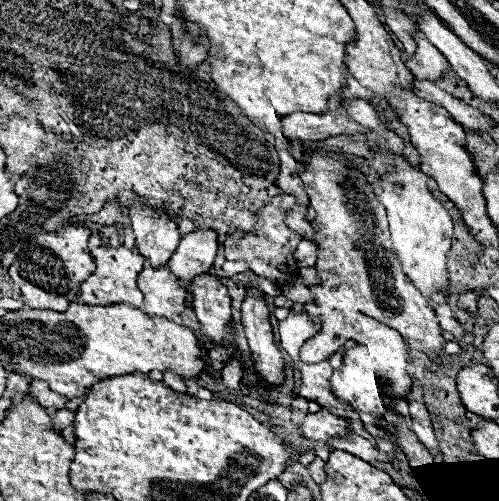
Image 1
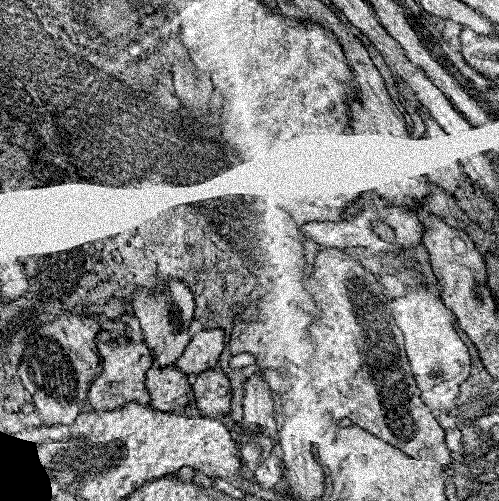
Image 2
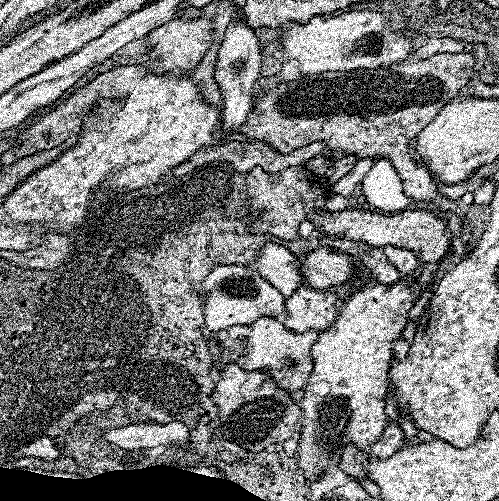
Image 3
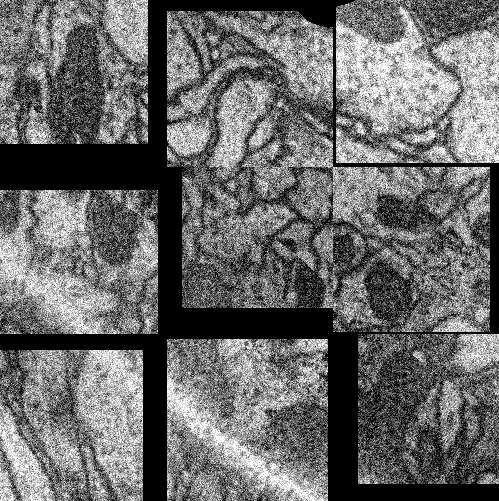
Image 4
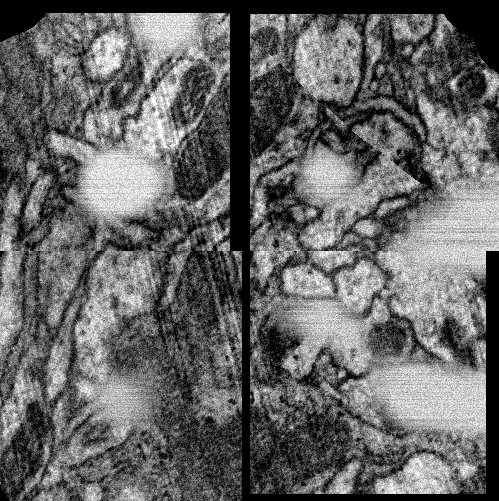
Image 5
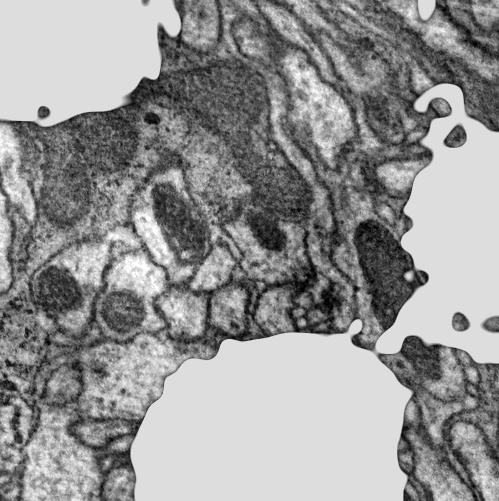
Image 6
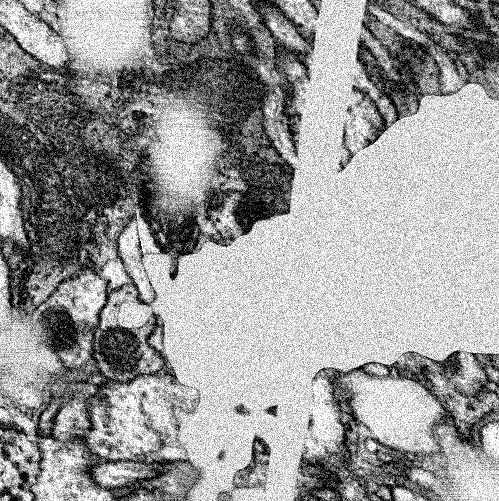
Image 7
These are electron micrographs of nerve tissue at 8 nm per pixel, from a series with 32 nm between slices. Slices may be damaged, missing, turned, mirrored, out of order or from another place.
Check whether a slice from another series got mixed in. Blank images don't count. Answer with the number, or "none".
none

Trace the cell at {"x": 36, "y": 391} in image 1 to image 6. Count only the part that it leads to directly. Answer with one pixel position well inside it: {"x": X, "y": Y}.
{"x": 96, "y": 434}

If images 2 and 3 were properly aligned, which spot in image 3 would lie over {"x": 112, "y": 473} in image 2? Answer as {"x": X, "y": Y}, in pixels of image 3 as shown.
{"x": 356, "y": 415}

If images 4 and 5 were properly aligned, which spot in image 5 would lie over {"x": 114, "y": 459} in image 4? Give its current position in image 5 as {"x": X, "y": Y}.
{"x": 88, "y": 336}

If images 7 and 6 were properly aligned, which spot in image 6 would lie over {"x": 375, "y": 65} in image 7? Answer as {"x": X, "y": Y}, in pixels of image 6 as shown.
{"x": 343, "y": 62}

